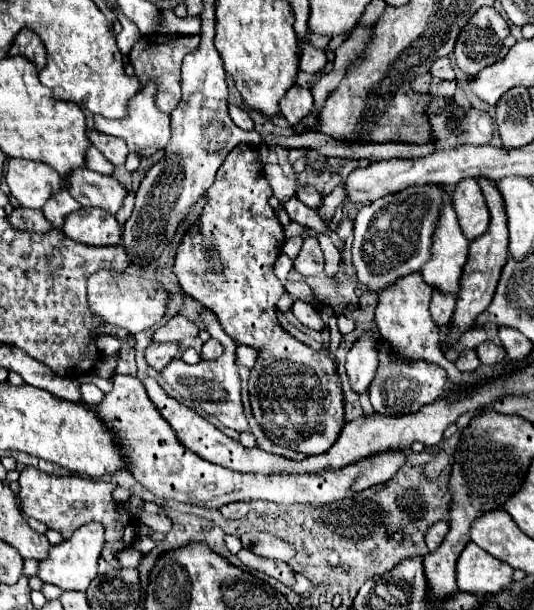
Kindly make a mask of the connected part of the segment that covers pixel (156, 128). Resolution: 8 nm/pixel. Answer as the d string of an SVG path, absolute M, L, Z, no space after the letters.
M148 81L142 87L142 91L128 105L128 119L112 121L112 119L104 119L100 115L94 115L94 129L100 131L100 133L106 133L106 135L114 135L114 137L124 139L130 151L140 153L144 157L152 155L152 153L156 153L160 149L164 149L166 143L168 143L168 139L170 139L170 117L158 111L158 107L154 102L156 88L156 84L153 81Z

